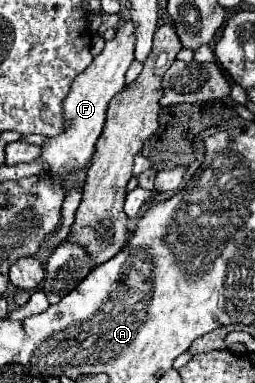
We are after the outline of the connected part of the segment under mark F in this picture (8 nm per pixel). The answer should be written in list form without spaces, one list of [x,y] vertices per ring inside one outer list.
[[[128,21],[124,27],[118,29],[112,41],[106,41],[106,47],[100,55],[94,57],[92,65],[74,79],[68,97],[64,99],[64,131],[56,137],[46,137],[44,145],[40,147],[40,159],[48,163],[48,169],[40,173],[40,177],[48,179],[62,179],[78,169],[86,167],[94,155],[94,147],[98,137],[102,135],[102,127],[106,121],[106,109],[110,99],[122,91],[124,87],[124,73],[128,71],[134,59],[134,25]]]

